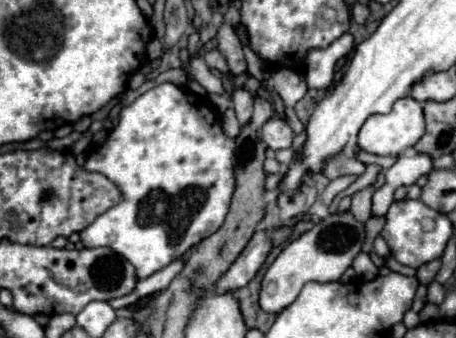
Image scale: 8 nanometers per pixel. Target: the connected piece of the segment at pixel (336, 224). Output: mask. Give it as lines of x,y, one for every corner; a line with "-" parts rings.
351,212
345,214
331,214
319,224
313,226
313,230
305,232
301,238
291,242
267,268
263,282
261,282
261,294
259,294
259,306
269,314
279,314
289,304
295,302
301,288
307,282
319,282
329,284
341,278
341,274
351,266
353,258
361,252
361,244
365,238
365,228
361,222
357,222

